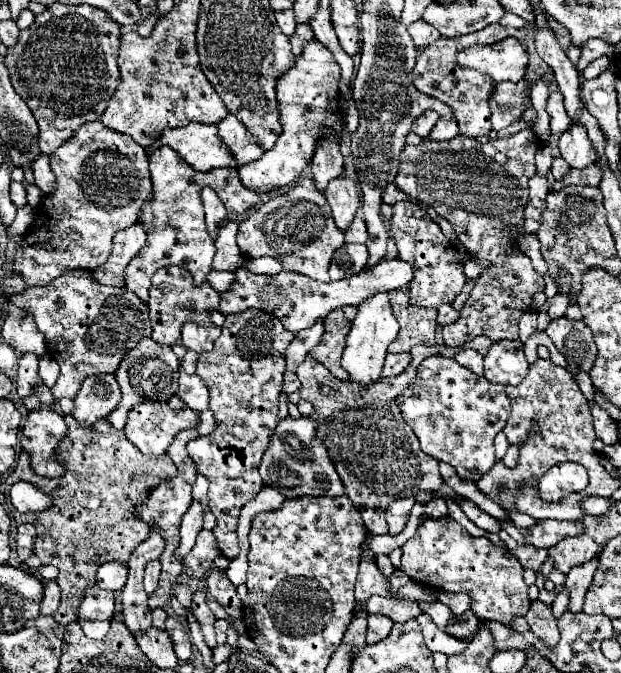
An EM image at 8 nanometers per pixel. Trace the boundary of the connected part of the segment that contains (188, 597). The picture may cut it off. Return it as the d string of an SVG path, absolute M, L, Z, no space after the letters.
M186 583L174 585L174 597L176 597L184 607L190 607L190 603L192 603L192 591L190 591L190 587L188 587Z

